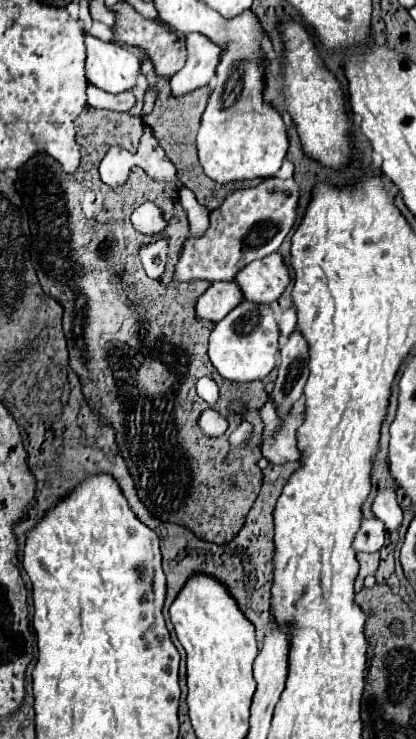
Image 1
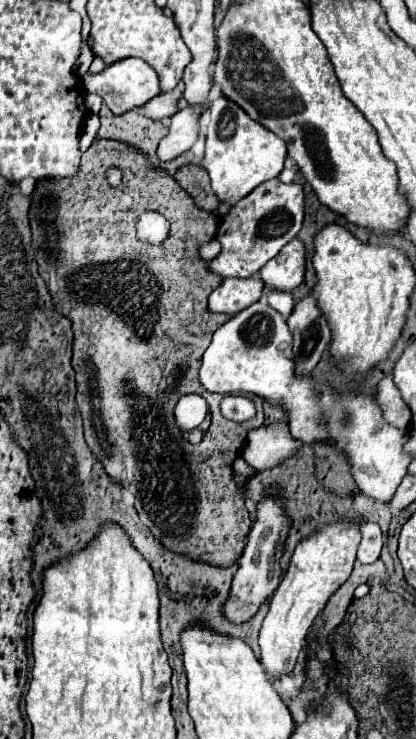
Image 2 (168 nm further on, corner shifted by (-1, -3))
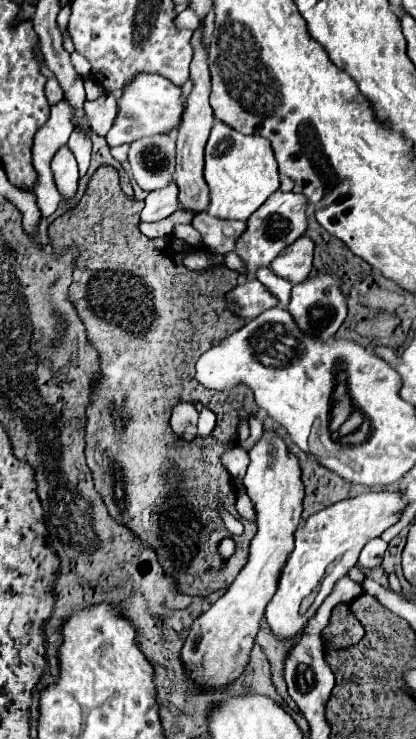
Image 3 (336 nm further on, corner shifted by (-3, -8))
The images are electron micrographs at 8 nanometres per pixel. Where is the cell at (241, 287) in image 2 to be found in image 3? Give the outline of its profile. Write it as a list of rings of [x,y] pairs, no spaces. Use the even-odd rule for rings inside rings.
[[[256,278],[236,286],[228,294],[228,300],[234,304],[234,312],[240,314],[244,320],[252,320],[258,314],[262,314],[264,310],[278,306],[276,296],[272,296],[268,292],[268,288],[262,282],[258,282]]]

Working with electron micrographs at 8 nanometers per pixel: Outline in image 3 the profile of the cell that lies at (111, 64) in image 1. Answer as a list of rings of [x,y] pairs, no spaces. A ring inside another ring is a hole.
[[[138,74],[126,86],[126,90],[120,98],[118,116],[106,134],[106,144],[110,148],[114,148],[114,146],[134,142],[134,138],[142,138],[142,136],[170,134],[174,128],[178,128],[182,114],[184,114],[184,100],[182,100],[180,86],[176,86],[156,74]]]

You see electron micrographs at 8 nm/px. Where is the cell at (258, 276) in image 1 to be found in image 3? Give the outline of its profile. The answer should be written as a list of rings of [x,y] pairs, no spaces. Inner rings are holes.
[[[300,236],[294,244],[288,246],[288,252],[280,252],[270,268],[286,278],[292,284],[300,284],[308,278],[312,270],[312,252],[314,252],[314,242],[308,236]]]

